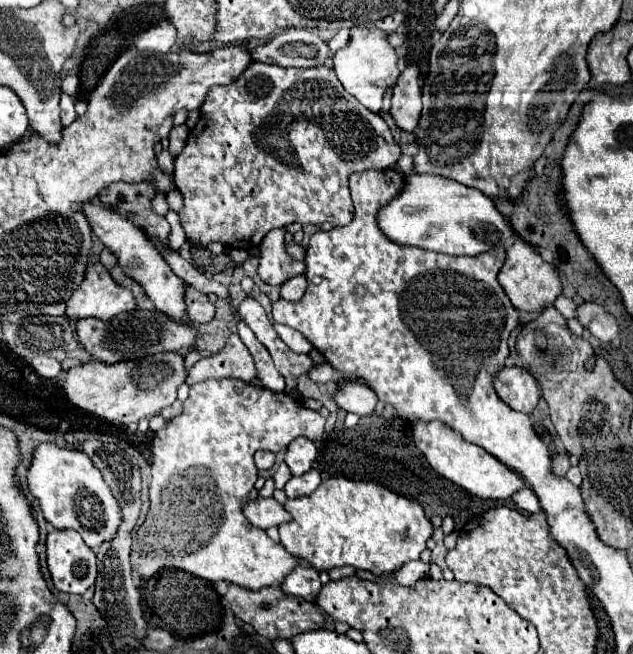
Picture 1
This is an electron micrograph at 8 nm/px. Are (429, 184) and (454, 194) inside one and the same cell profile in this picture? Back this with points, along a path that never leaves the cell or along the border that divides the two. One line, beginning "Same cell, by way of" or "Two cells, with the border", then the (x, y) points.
Same cell, by way of (441, 193)

